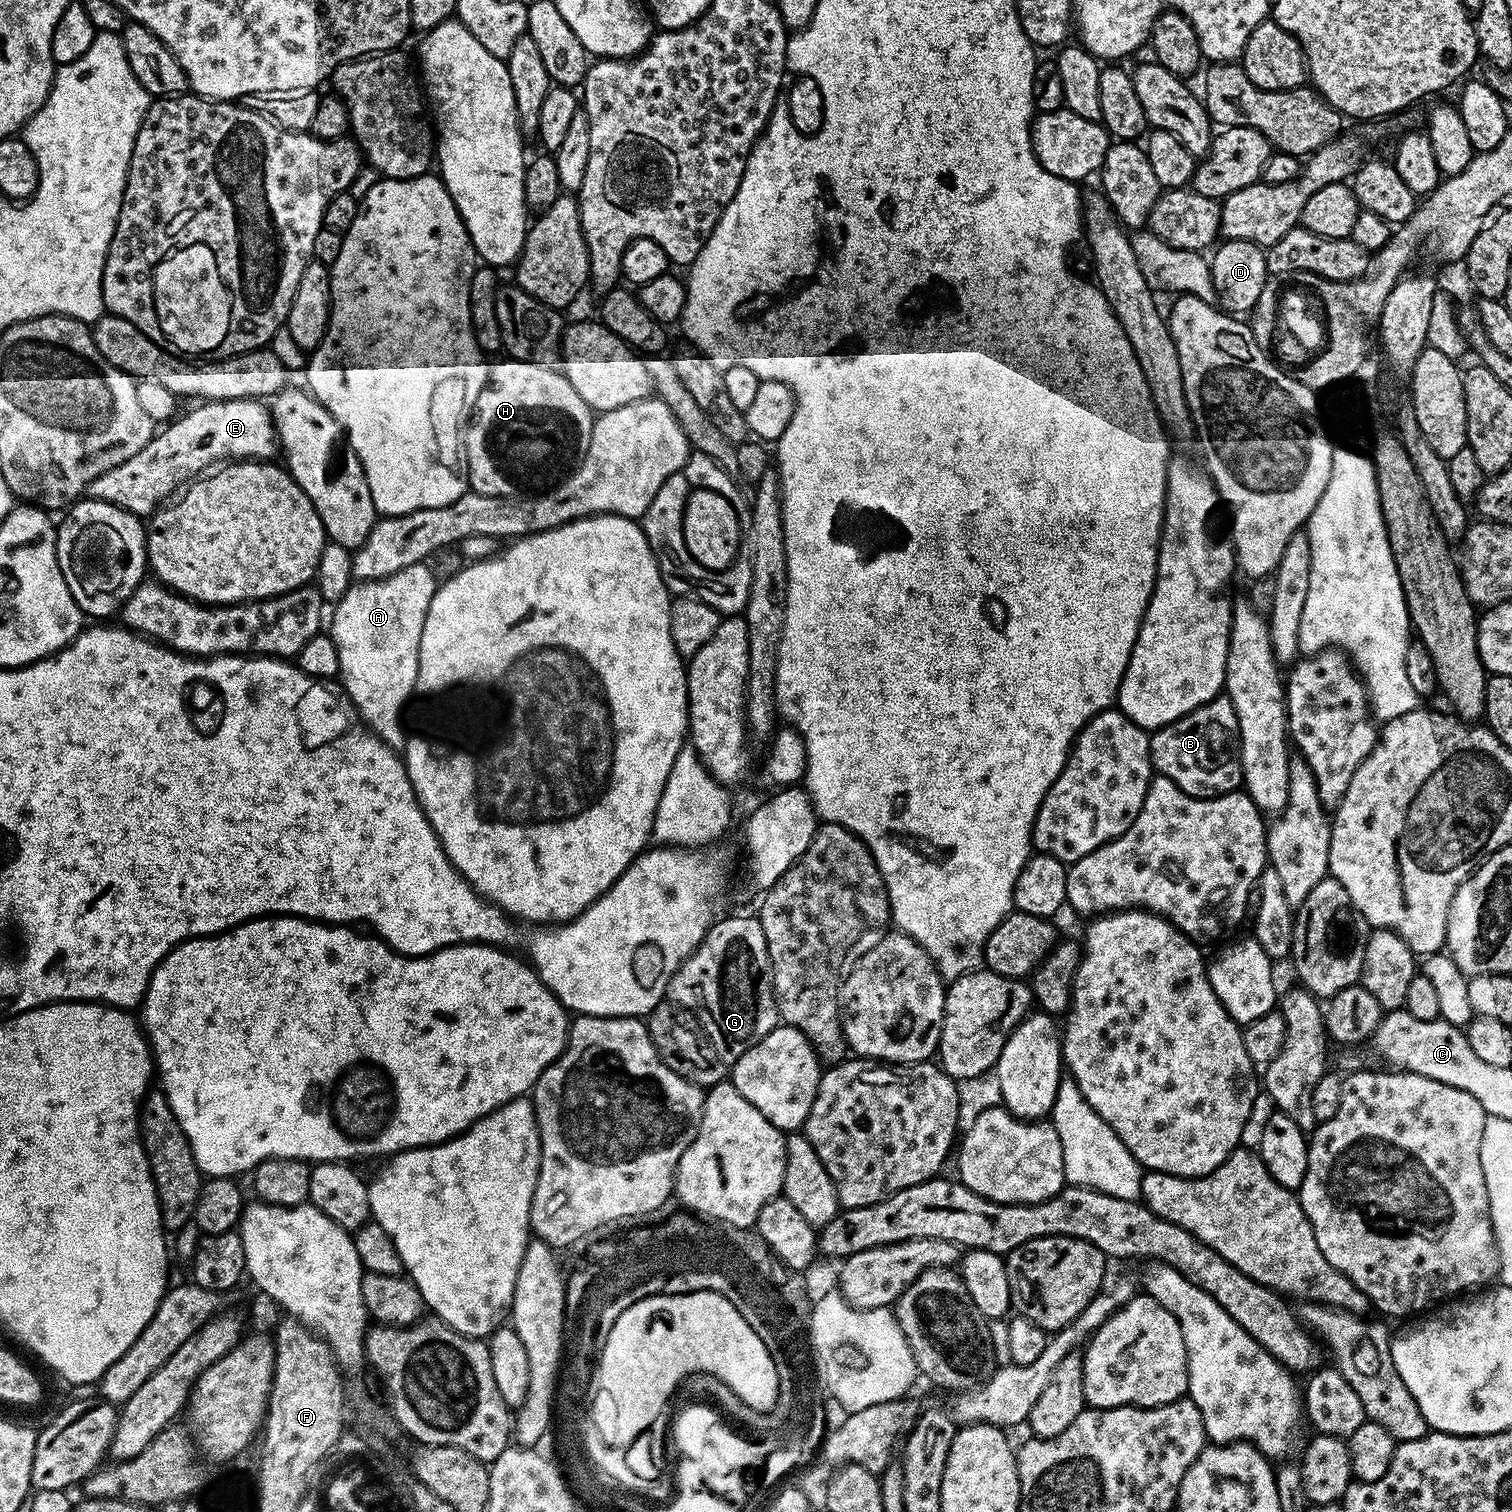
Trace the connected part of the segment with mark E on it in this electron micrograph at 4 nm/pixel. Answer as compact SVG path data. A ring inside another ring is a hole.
M259 399L255 400L210 400L207 402L197 403L196 408L192 408L188 413L177 415L171 422L165 423L164 428L153 435L150 442L146 442L146 446L142 446L142 450L138 450L138 454L134 454L134 458L126 458L126 462L122 462L122 466L114 466L114 470L108 470L104 474L99 475L94 482L88 484L87 495L91 499L108 501L111 504L117 505L119 508L126 509L128 512L134 513L136 516L141 518L151 517L152 513L156 511L161 504L169 499L176 491L176 484L183 485L201 474L207 473L213 466L219 465L221 462L239 462L242 460L255 460L257 462L268 462L273 459L272 456L277 455L278 452L278 441L276 438L276 427L272 424L272 413L267 403L261 402Z

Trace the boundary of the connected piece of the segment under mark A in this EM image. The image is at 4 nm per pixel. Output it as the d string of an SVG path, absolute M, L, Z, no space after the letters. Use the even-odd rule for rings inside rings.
M427 563L406 566L406 570L398 570L398 574L390 574L381 580L366 580L353 583L340 600L335 601L330 612L330 635L334 646L338 646L338 662L340 663L339 683L342 691L356 708L356 713L367 724L369 730L383 744L397 750L406 744L404 732L404 707L408 699L413 699L418 678L418 654L422 642L422 626L426 626L426 610L430 610L430 602L438 587L438 579L428 569Z

